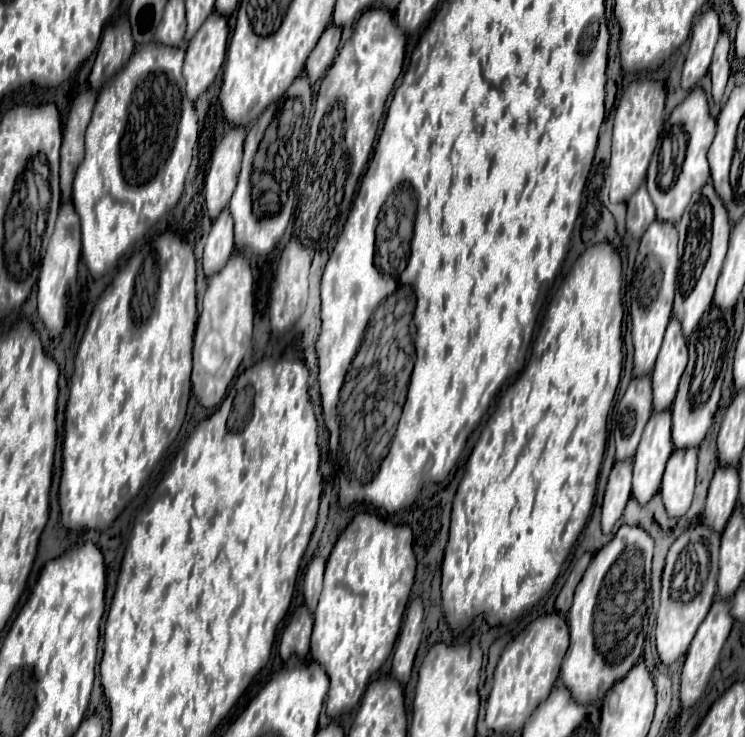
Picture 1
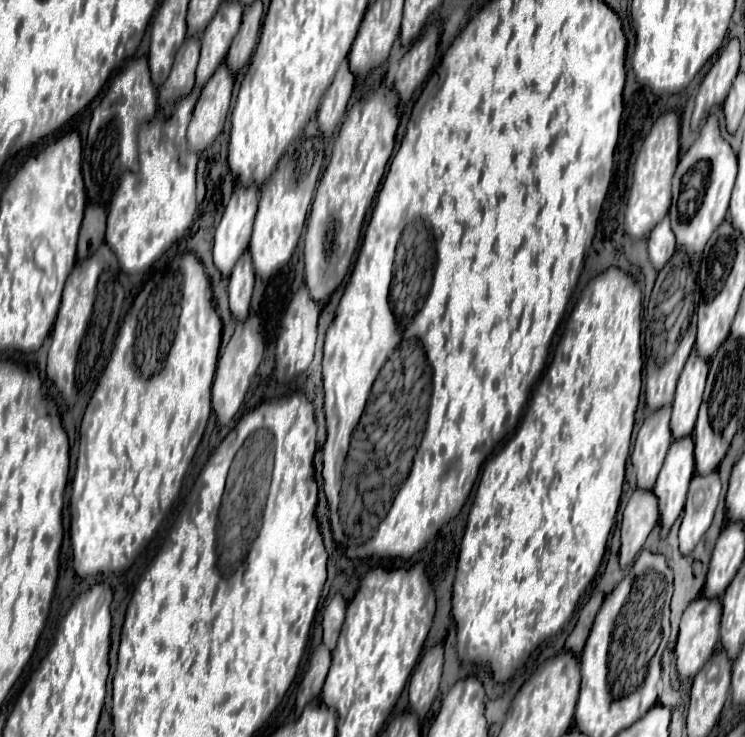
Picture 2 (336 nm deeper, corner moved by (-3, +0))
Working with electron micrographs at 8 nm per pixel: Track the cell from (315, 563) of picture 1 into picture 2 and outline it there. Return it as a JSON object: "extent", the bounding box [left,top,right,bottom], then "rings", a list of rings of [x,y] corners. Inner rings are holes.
{"extent":[323,594,347,650],"rings":[[[335,594],[325,606],[325,612],[323,612],[323,642],[329,650],[333,650],[335,644],[337,644],[337,636],[339,636],[343,620],[345,620],[345,606],[347,604],[345,604],[341,594]]]}

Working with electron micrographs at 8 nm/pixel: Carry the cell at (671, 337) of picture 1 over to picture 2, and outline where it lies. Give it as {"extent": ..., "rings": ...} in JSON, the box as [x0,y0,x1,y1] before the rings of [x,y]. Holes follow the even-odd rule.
{"extent":[671,350,707,438],"rings":[[[691,350],[685,368],[677,380],[673,412],[671,412],[673,438],[683,438],[691,434],[695,426],[695,414],[703,398],[705,378],[707,378],[707,360],[699,358],[699,354]]]}

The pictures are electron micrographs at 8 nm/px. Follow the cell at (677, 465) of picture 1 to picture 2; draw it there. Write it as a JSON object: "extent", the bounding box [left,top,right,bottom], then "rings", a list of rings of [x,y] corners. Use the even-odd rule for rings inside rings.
{"extent":[679,470,721,554],"rings":[[[715,470],[707,476],[693,474],[679,528],[679,548],[683,554],[689,554],[711,526],[719,494],[721,482]]]}

